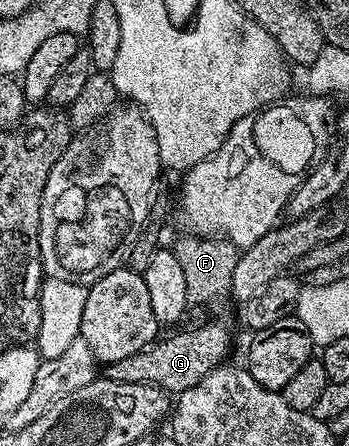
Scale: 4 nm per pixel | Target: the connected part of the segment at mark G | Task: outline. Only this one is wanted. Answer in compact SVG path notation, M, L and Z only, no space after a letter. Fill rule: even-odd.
M201 325L198 329L185 329L182 333L164 337L135 355L127 355L127 359L104 366L104 376L119 383L154 385L167 395L176 395L187 391L187 387L195 387L195 383L228 358L225 356L229 353L229 337L221 325Z

